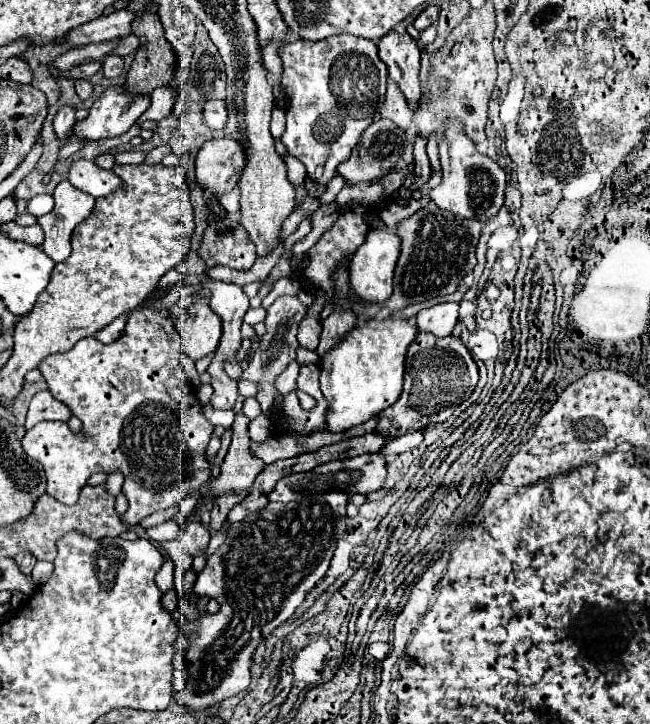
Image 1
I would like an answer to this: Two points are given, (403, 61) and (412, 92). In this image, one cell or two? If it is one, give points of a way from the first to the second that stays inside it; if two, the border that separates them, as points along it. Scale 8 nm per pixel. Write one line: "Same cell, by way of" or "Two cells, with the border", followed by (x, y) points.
Same cell, by way of (405, 67)

